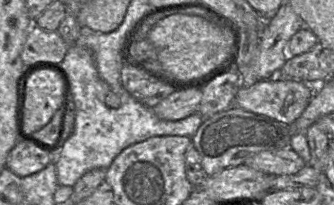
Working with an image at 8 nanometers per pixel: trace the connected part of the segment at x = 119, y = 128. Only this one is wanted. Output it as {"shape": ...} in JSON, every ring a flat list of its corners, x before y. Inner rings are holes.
{"shape":[[77,44,70,45,67,53,60,63,68,75,70,82,72,99,75,103,75,123,70,136,63,141,60,152,55,156,56,175,59,185,74,186,77,180,86,172,95,169,107,169,114,158,126,147,144,141,154,136,188,136,192,137,199,126,207,118,200,113,194,113,186,118,176,121,160,119,154,112,153,108,147,107,138,100,125,101,121,95,121,105,117,109,106,106,104,99,110,91,109,85,100,77,97,70,93,53]]}

